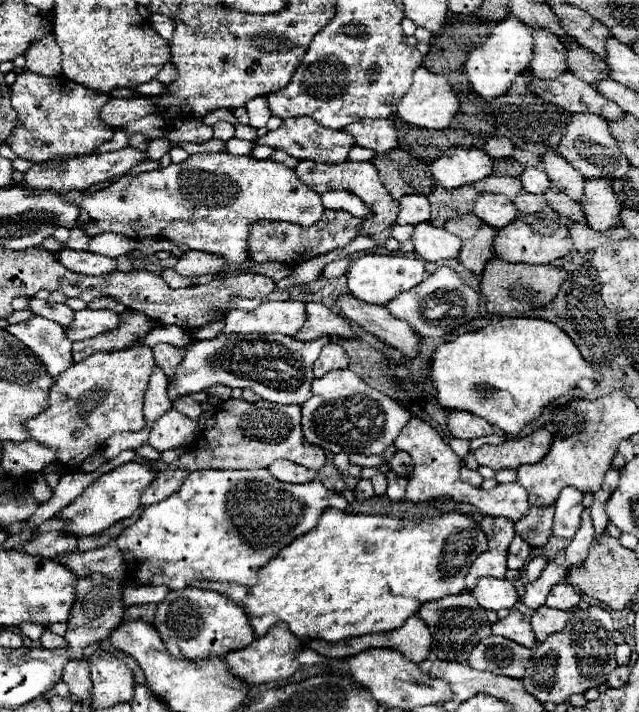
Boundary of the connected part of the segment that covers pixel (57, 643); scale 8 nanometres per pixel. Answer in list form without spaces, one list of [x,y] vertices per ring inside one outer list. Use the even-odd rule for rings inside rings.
[[[46,629],[44,635],[42,635],[42,639],[40,639],[40,645],[42,645],[42,647],[48,647],[48,649],[62,647],[62,645],[64,645],[64,637],[60,637],[60,635],[52,633],[50,629]]]

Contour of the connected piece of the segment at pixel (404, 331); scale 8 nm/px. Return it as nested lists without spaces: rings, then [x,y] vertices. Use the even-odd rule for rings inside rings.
[[[350,293],[340,295],[336,305],[350,321],[358,323],[380,341],[398,347],[406,357],[414,357],[418,353],[420,337],[416,337],[416,333],[404,321],[394,319],[386,307],[354,299]]]

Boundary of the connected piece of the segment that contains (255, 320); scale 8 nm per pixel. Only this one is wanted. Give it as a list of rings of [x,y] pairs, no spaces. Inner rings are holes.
[[[264,301],[254,311],[228,311],[224,331],[228,331],[228,333],[296,335],[304,323],[306,323],[306,303],[302,303],[302,301]]]

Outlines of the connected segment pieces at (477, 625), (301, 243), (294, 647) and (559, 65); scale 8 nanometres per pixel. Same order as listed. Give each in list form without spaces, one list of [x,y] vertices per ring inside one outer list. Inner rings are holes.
[[[468,591],[438,601],[428,601],[420,607],[418,615],[424,619],[432,633],[432,655],[436,655],[436,659],[464,661],[468,657],[468,651],[478,643],[478,639],[490,635],[490,623],[484,615],[484,609],[472,599]]]
[[[326,209],[322,219],[310,227],[302,227],[302,225],[286,223],[286,221],[256,221],[248,229],[250,259],[254,259],[254,261],[274,261],[276,259],[286,265],[296,265],[296,263],[312,259],[320,253],[332,251],[336,247],[344,247],[358,235],[356,229],[360,223],[362,221],[358,217],[354,217],[352,213],[334,211],[334,209]]]
[[[276,623],[264,637],[254,639],[254,643],[250,643],[248,647],[230,651],[224,657],[224,661],[228,663],[232,673],[238,675],[240,679],[248,681],[250,685],[262,685],[262,683],[272,683],[272,681],[282,681],[292,677],[300,669],[298,655],[302,649],[304,649],[302,641],[290,631],[290,627],[286,623]]]
[[[530,27],[534,39],[534,53],[530,59],[530,71],[540,79],[554,79],[560,71],[566,71],[564,65],[564,47],[562,41],[542,27]]]

